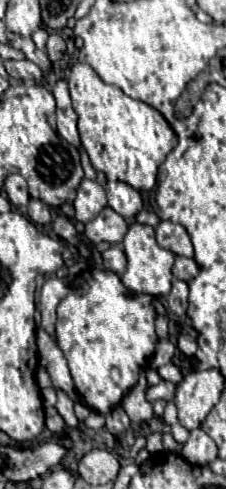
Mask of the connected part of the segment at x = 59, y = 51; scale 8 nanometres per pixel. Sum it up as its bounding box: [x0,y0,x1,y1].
[47,32,65,62]

